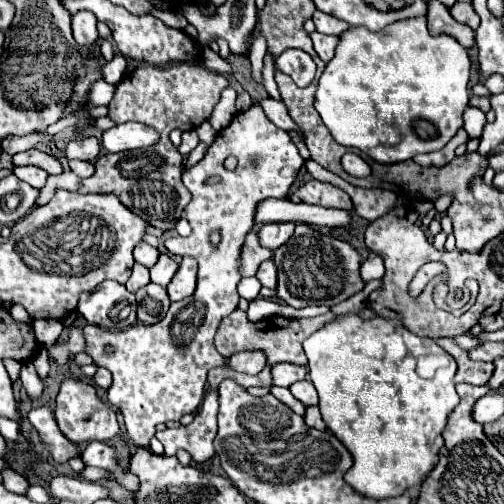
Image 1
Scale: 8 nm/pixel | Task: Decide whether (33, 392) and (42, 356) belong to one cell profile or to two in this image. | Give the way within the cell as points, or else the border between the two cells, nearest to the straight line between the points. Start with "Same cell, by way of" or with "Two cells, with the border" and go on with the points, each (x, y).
Two cells, with the border (31, 360), (33, 362), (33, 365), (35, 366), (38, 376), (42, 380)

